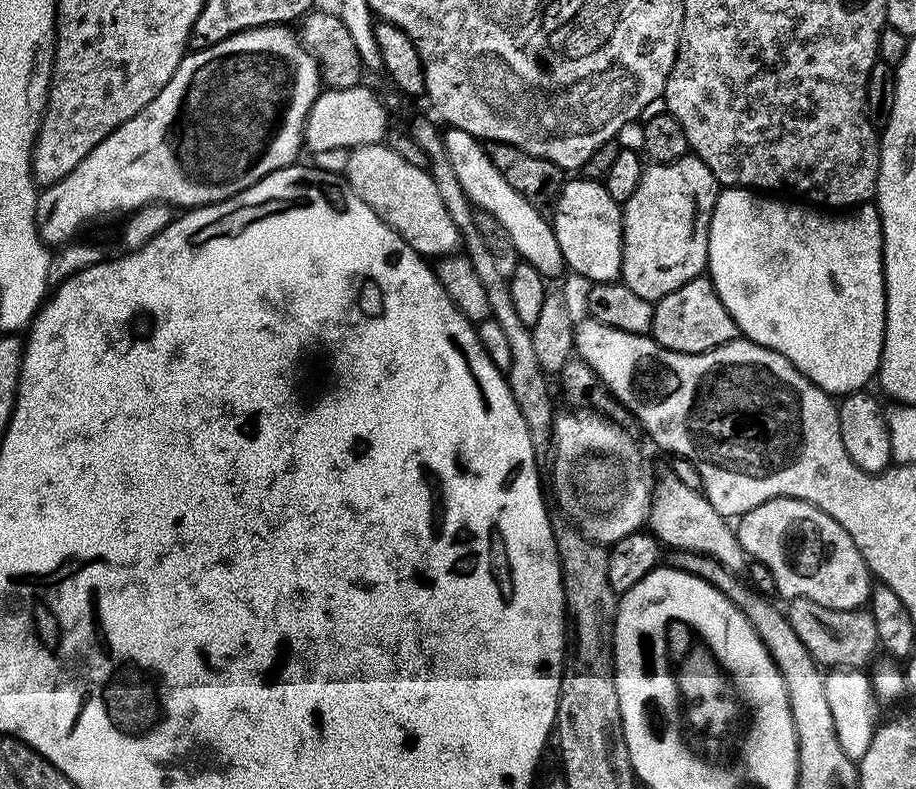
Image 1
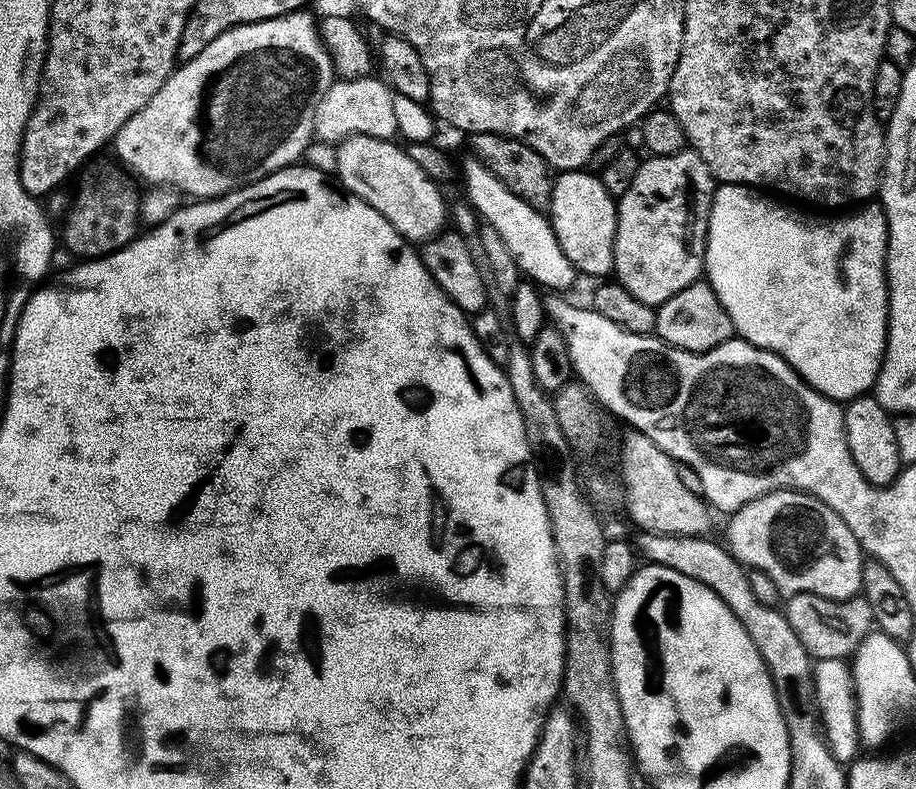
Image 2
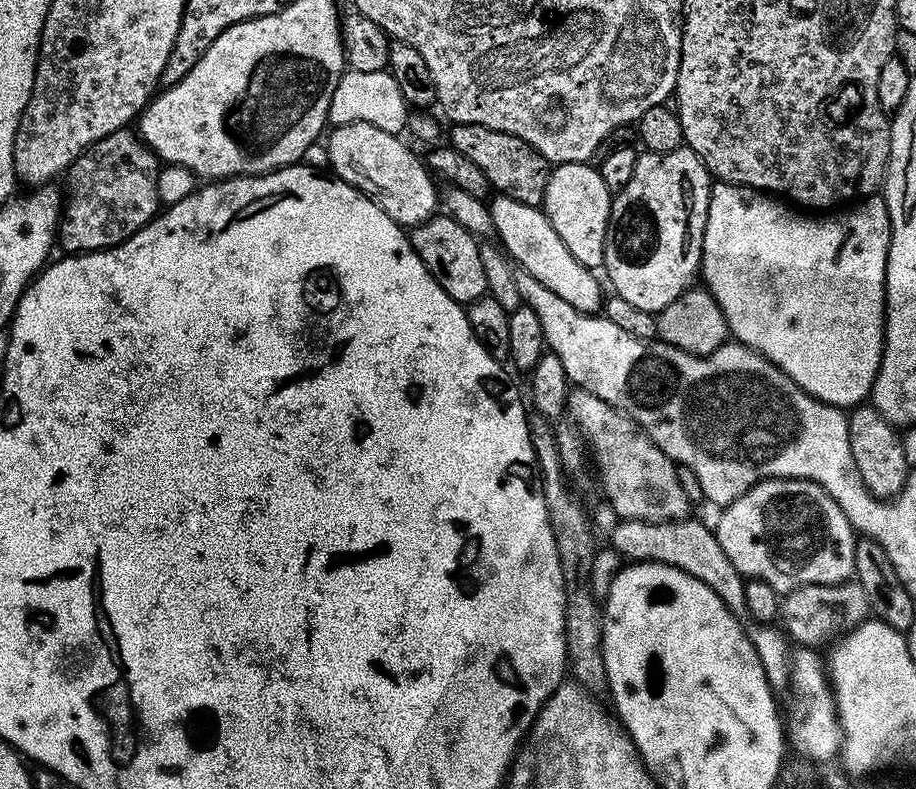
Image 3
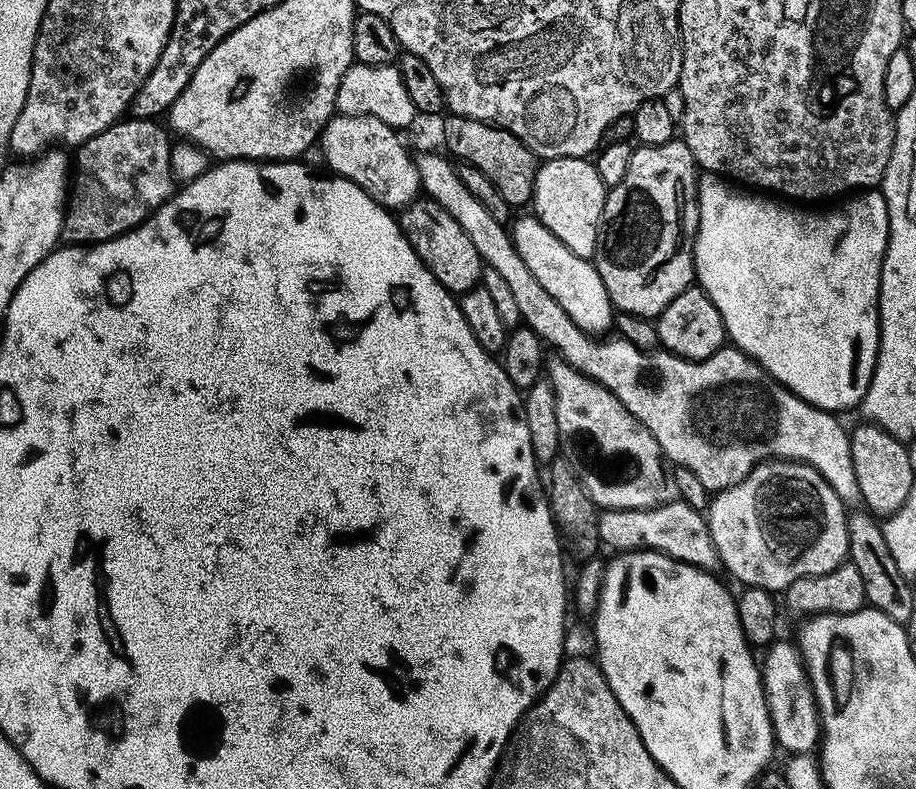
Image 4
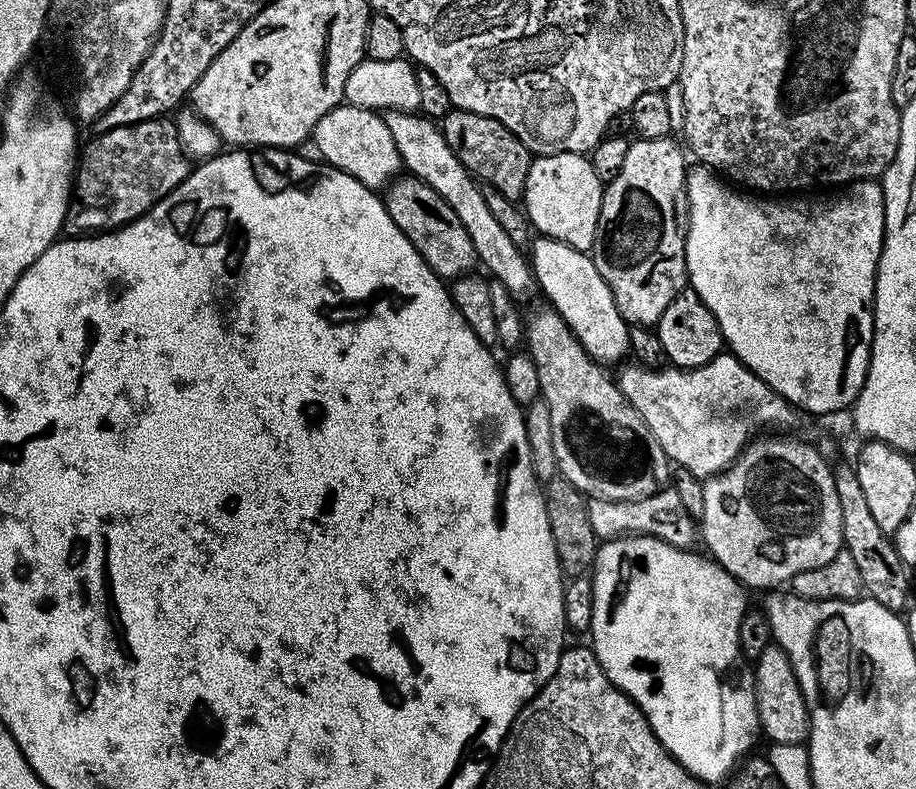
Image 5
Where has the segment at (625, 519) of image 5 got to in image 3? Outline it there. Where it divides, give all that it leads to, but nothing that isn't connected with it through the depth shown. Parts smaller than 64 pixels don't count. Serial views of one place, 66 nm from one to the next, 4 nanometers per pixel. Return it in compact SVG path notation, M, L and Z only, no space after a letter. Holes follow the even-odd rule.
M685 518L682 520L663 520L650 522L649 520L622 520L617 519L612 528L610 546L625 561L638 564L665 564L674 566L710 586L718 598L732 611L737 618L748 616L746 594L744 593L745 577L726 558L726 550L718 542L715 531L708 528L700 520Z

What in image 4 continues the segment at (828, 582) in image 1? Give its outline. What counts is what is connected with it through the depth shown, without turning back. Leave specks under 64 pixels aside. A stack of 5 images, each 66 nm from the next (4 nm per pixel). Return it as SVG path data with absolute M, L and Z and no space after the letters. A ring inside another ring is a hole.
M771 459L763 460L758 466L754 466L754 470L750 470L750 474L746 474L746 478L742 478L734 486L723 488L721 492L715 493L706 509L706 519L710 534L714 538L714 546L720 555L721 565L725 569L728 567L729 574L734 579L741 580L741 585L749 588L764 588L770 593L780 594L790 586L790 582L798 582L798 578L810 578L814 574L830 574L830 570L834 570L848 560L848 516L844 508L846 508L845 501L840 500L838 494L834 494L834 490L828 485L826 478L818 474L818 470L799 460Z

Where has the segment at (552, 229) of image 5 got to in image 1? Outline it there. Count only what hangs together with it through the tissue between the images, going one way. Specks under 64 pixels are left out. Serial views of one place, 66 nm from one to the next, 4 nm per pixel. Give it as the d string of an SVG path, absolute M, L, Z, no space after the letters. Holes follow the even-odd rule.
M569 179L560 189L560 196L555 202L554 213L550 223L556 237L558 246L562 250L562 258L569 269L573 268L580 276L585 276L592 284L601 284L607 280L617 279L622 266L622 246L624 245L624 218L621 205L604 188L599 180Z

